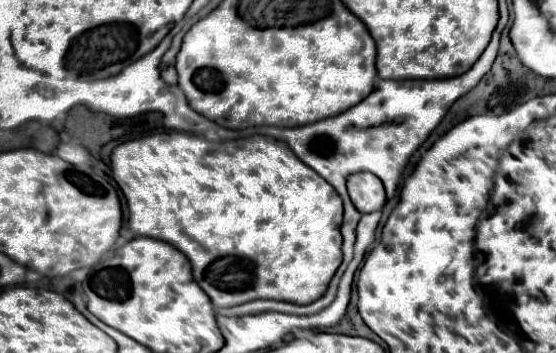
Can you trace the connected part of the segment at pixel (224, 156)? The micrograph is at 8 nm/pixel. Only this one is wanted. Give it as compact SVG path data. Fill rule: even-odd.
M168 132L168 134L152 134L142 138L128 140L118 144L112 150L110 156L110 166L112 166L112 176L116 184L120 186L126 204L128 204L128 228L134 234L140 236L150 236L162 242L172 244L178 248L192 264L192 276L196 284L210 296L214 306L226 308L226 306L238 306L256 298L270 298L270 300L284 300L284 302L294 302L294 304L308 304L318 300L326 288L328 282L332 280L336 268L342 262L342 236L340 236L340 224L342 224L342 200L338 192L312 168L302 164L296 154L290 152L290 148L284 142L276 142L274 138L266 136L252 136L246 140L242 146L230 146L226 142L208 142L204 138L186 134L186 132Z

